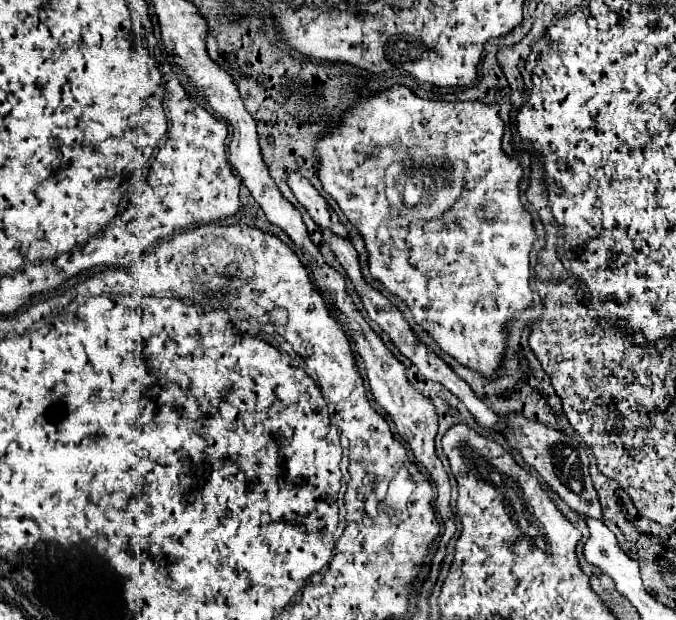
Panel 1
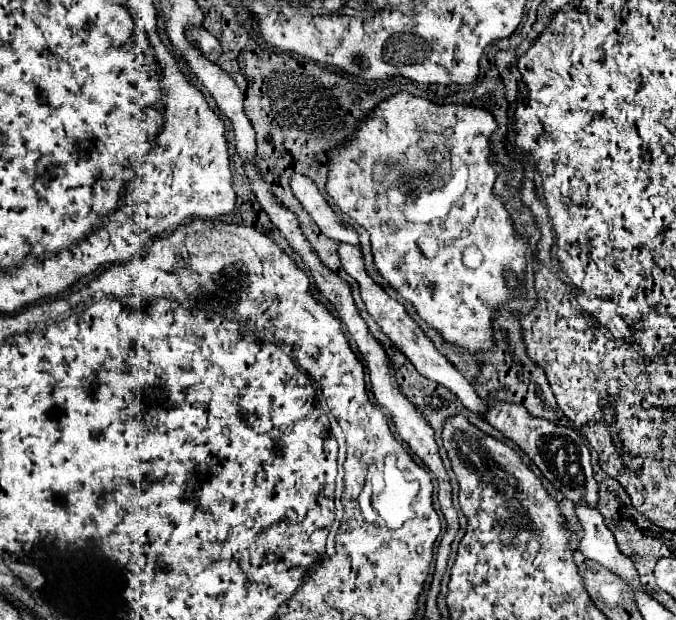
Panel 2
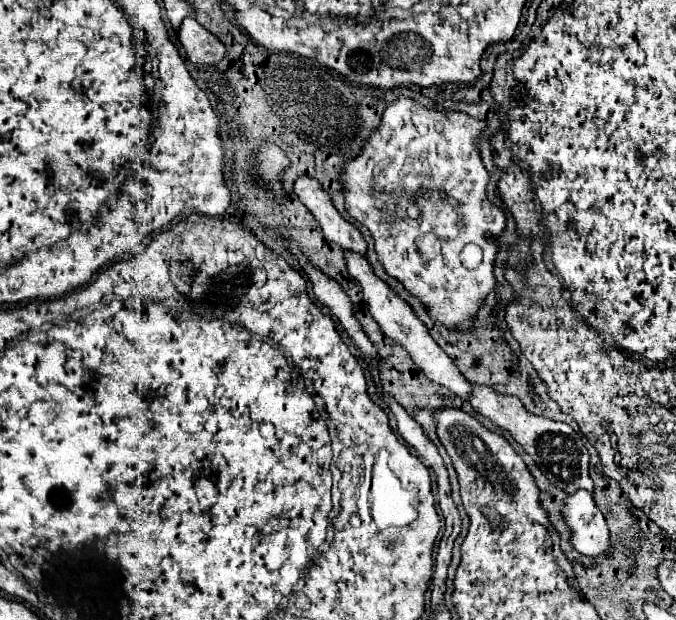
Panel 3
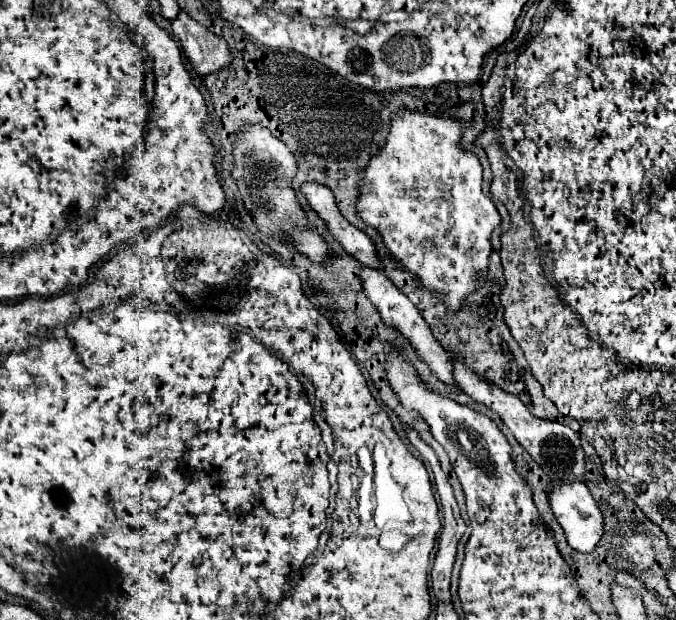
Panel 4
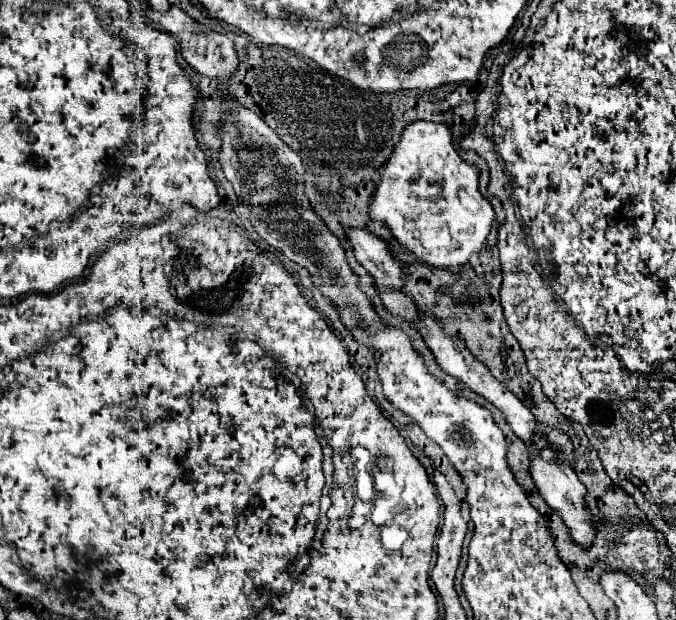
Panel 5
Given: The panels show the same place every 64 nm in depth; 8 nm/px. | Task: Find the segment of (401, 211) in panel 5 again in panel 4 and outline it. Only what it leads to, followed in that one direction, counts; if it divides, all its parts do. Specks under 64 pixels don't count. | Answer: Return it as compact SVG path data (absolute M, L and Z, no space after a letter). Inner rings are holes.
M402 110L400 114L396 114L390 138L380 147L380 152L370 159L364 170L364 184L360 188L362 196L356 204L360 220L364 220L364 224L368 226L378 228L392 258L406 270L418 274L422 284L434 294L442 296L452 312L460 310L462 300L474 292L476 276L486 274L488 256L492 252L490 234L500 224L494 202L482 194L482 166L478 158L470 152L464 152L458 144L466 126L468 122L464 120L444 120L414 110Z

